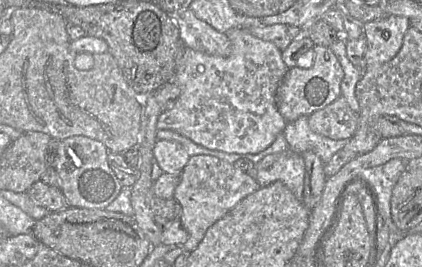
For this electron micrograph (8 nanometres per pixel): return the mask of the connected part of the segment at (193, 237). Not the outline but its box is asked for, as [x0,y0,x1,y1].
[173,155,258,251]

